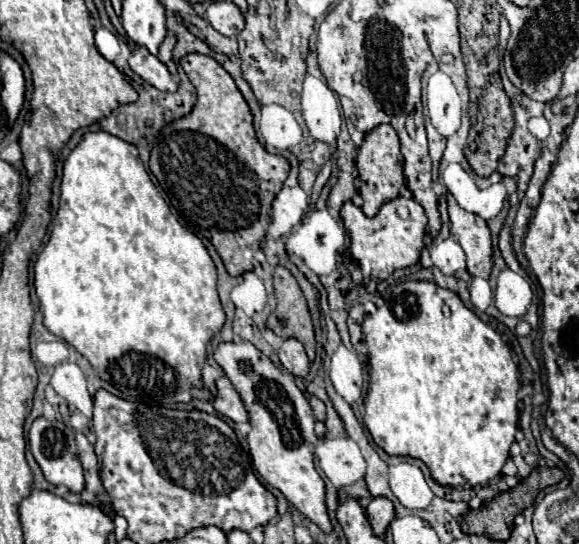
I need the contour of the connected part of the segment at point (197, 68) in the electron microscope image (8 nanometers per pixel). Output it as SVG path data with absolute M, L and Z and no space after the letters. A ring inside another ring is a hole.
M187 54L179 64L191 84L197 88L197 102L187 116L167 124L159 132L151 150L149 168L169 196L169 204L177 210L179 220L195 234L211 240L227 272L231 276L239 276L247 270L253 270L255 252L259 250L259 242L271 224L271 202L287 178L289 162L283 156L269 154L257 142L249 106L221 64L205 54Z

